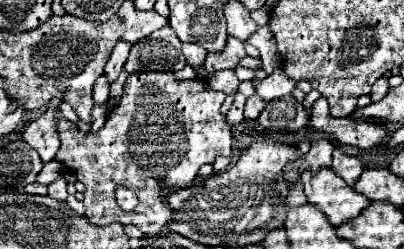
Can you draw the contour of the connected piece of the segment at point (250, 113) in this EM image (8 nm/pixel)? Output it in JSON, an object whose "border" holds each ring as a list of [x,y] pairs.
{"border":[[[253,94],[251,98],[247,98],[247,104],[245,104],[245,118],[257,118],[265,106],[265,100],[263,100],[261,96]]]}

